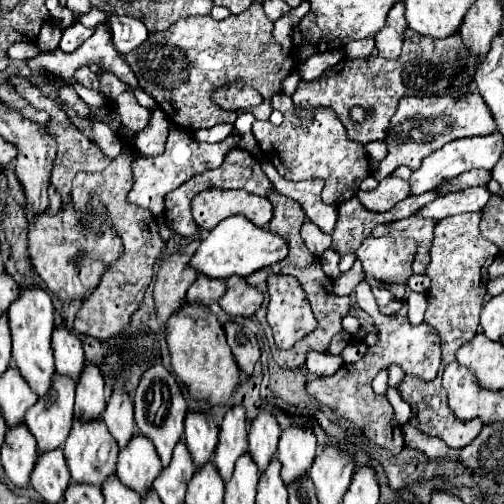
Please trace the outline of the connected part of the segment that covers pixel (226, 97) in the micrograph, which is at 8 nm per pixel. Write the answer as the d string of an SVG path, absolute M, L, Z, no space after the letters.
M233 84L215 92L213 100L225 110L243 110L243 108L251 108L253 104L259 104L261 96L259 92L255 92L245 84Z

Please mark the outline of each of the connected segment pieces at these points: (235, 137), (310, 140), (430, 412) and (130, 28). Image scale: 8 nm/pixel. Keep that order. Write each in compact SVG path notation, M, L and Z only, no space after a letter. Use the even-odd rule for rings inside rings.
M171 126L163 154L153 156L153 158L141 158L141 156L133 158L133 162L131 162L133 188L129 190L127 200L131 204L137 204L139 208L147 208L153 216L159 216L163 212L163 196L167 192L179 188L183 182L187 182L189 178L193 178L193 176L197 176L197 174L201 174L205 170L213 170L213 168L221 166L227 152L235 150L239 140L241 140L239 134L231 134L223 142L217 142L217 144L197 142L187 132L179 130L177 126Z
M275 94L273 108L281 110L285 120L281 126L274 126L270 121L256 120L252 126L253 134L260 150L266 155L277 172L287 180L325 180L325 188L321 198L325 204L339 204L341 198L353 198L359 192L359 184L365 176L369 176L369 156L359 142L351 142L345 136L343 124L329 110L313 110L301 112L301 108L293 108L289 96ZM367 162L367 170L365 170Z
M441 372L435 380L431 382L425 382L421 378L413 378L413 376L405 376L403 378L403 384L401 384L401 396L403 400L411 406L411 420L409 424L413 424L419 432L427 434L427 436L435 436L435 438L441 438L449 448L453 450L461 450L465 448L473 438L479 436L483 424L481 420L467 420L467 422L461 422L453 416L453 412L449 412L449 406L447 406L447 396L445 396L445 390L441 386Z
M91 8L89 14L79 18L79 22L91 30L95 30L99 24L105 24L111 30L111 42L121 56L141 46L149 36L141 20L131 18L131 16L117 16L113 12L103 12L99 8Z

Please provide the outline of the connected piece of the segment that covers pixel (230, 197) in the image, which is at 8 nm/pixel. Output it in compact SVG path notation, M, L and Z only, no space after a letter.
M213 188L193 198L191 212L195 224L207 232L211 232L221 220L235 214L245 216L259 228L265 228L273 216L273 208L267 198L249 194L245 190L217 192Z

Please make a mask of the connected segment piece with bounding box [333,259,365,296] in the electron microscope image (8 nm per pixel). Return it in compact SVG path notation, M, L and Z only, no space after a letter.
M357 259L355 260L355 264L351 266L349 272L339 274L339 276L333 280L333 292L335 292L337 296L349 296L363 278L365 278L365 272L363 272L361 261Z

